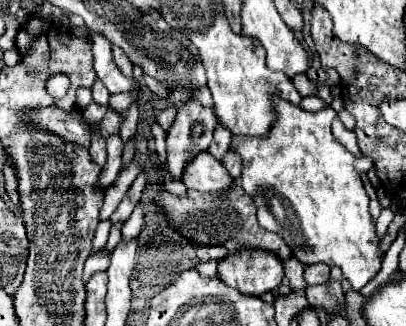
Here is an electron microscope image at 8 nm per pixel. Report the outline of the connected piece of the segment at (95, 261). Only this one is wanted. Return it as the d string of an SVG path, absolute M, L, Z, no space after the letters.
M99 251L95 253L93 257L89 257L85 261L85 269L83 269L83 283L89 281L89 277L95 273L95 271L105 271L107 269L107 263L109 263L109 255L105 251Z

